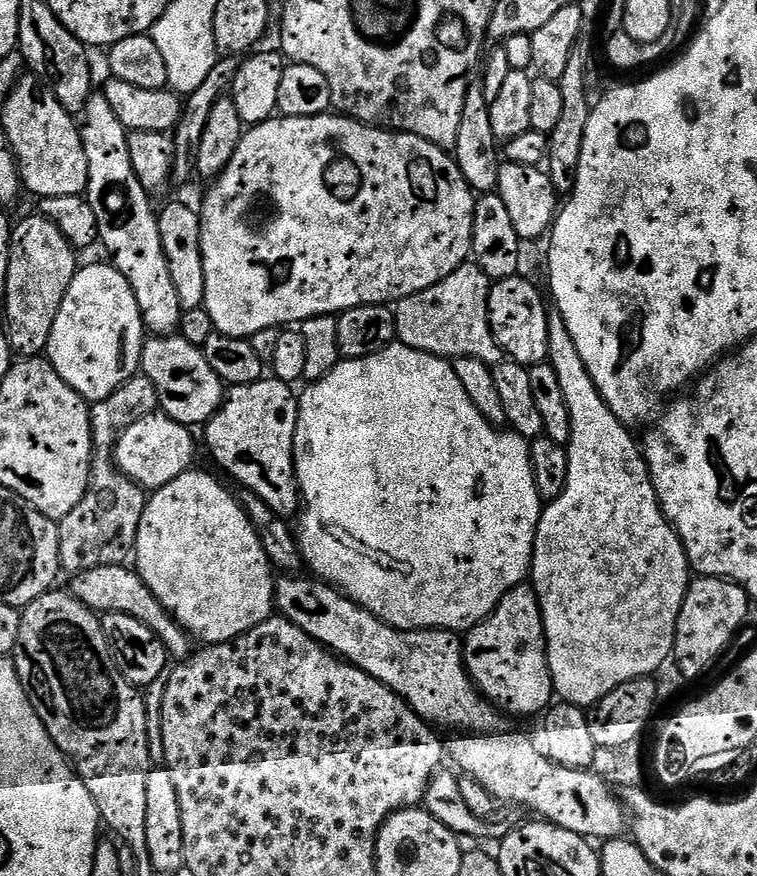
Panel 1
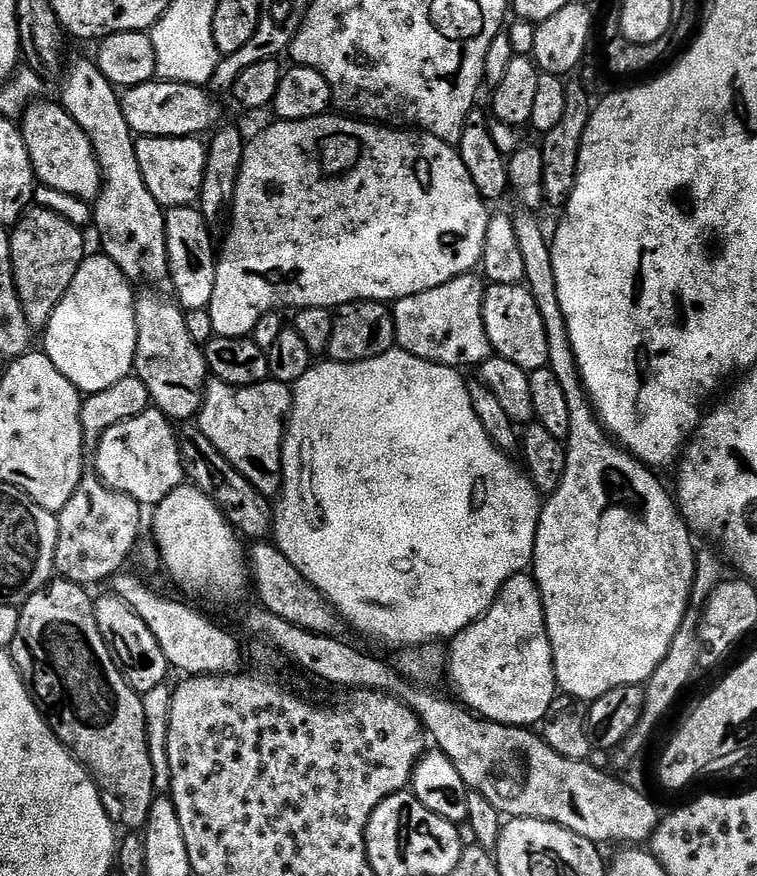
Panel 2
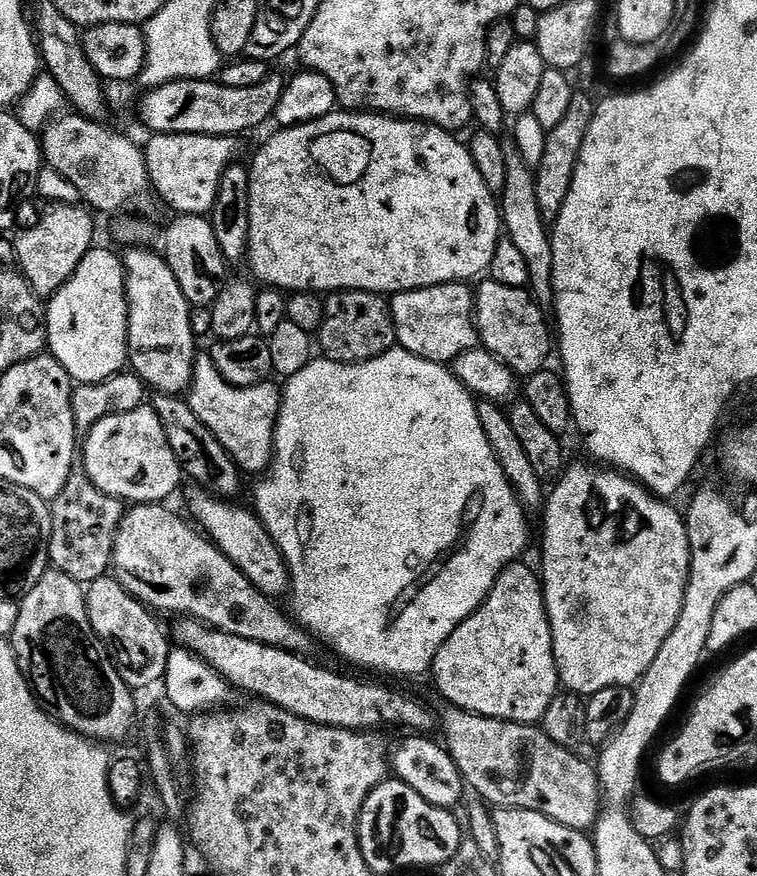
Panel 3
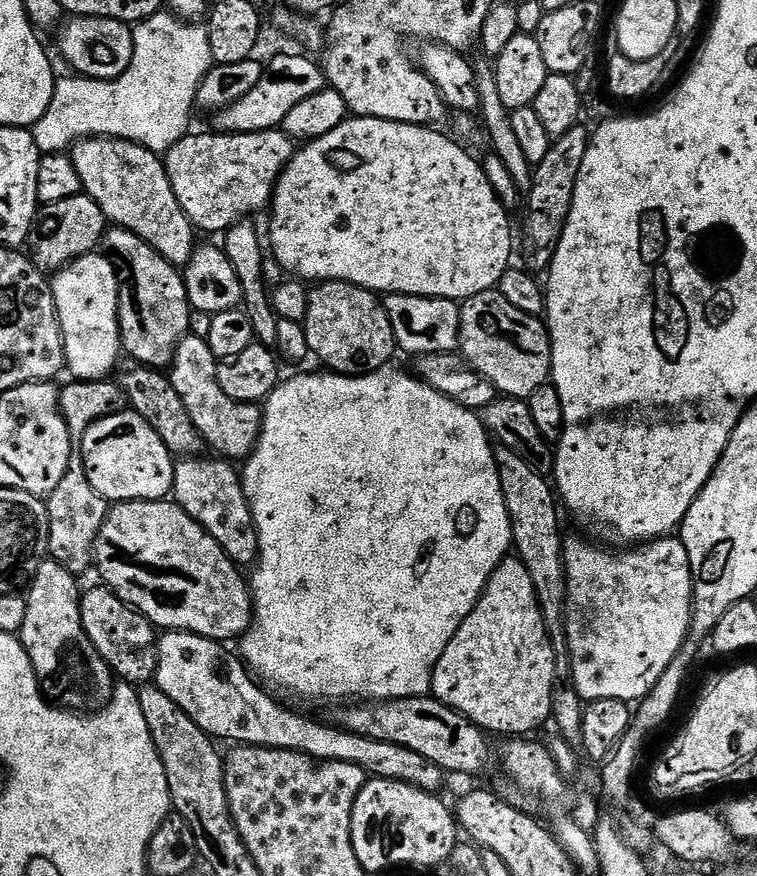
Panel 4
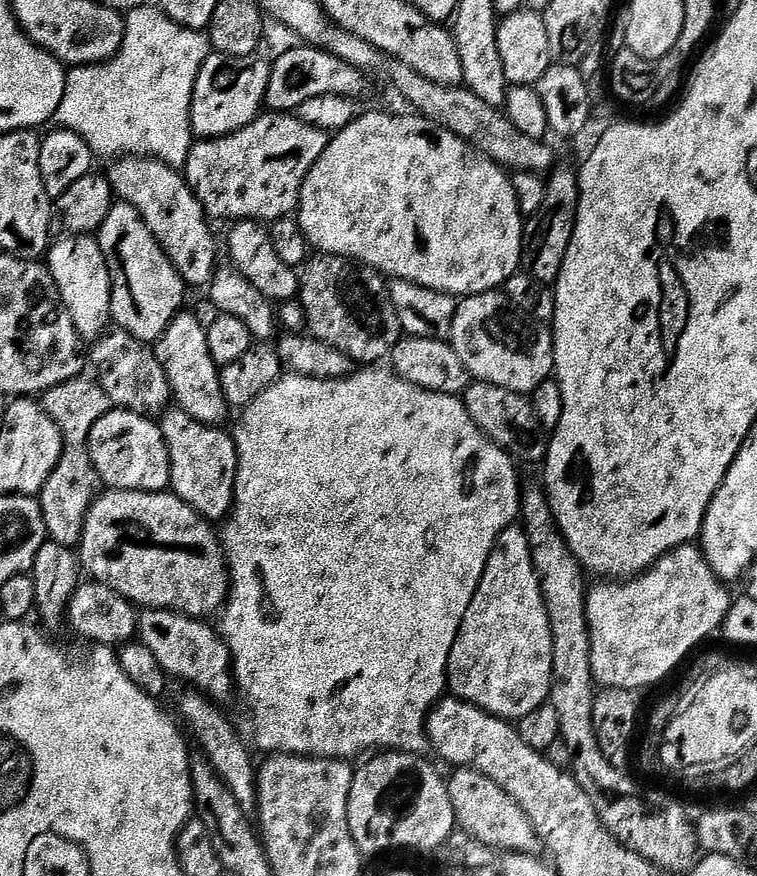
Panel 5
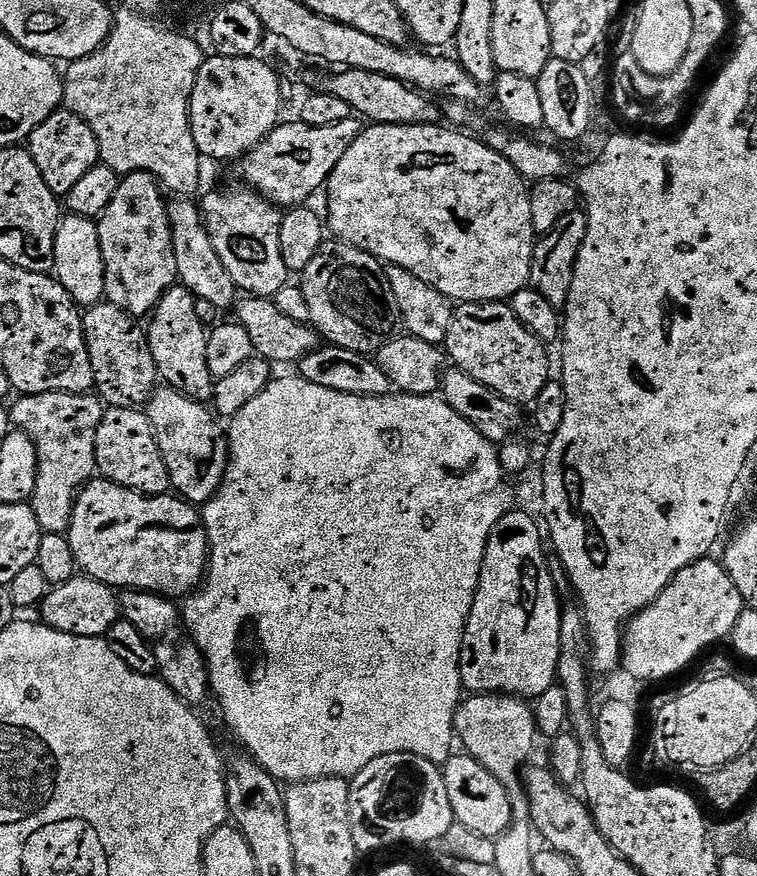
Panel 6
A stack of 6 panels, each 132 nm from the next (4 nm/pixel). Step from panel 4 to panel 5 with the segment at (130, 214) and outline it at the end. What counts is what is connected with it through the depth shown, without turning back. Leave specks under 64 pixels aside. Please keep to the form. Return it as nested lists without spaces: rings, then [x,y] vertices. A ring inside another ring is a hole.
[[[125,156],[117,159],[113,164],[116,165],[110,170],[107,169],[106,175],[115,199],[134,206],[134,210],[140,212],[140,217],[144,219],[146,226],[152,231],[154,238],[160,243],[162,250],[178,270],[178,274],[183,278],[185,285],[192,287],[193,284],[196,288],[202,287],[201,289],[211,285],[212,278],[218,271],[216,240],[212,237],[211,230],[208,229],[209,217],[192,192],[188,181],[177,169],[171,168],[169,164],[164,164],[161,160],[150,156]]]

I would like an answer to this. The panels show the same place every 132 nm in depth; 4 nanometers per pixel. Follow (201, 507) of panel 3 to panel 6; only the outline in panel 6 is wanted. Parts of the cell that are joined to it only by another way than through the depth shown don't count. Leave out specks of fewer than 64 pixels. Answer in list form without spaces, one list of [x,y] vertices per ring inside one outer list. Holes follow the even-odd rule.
[[[167,386],[152,389],[146,415],[156,436],[158,450],[166,462],[172,488],[189,504],[202,506],[216,493],[224,471],[228,469],[228,442],[222,428],[216,425],[217,417],[201,401]]]

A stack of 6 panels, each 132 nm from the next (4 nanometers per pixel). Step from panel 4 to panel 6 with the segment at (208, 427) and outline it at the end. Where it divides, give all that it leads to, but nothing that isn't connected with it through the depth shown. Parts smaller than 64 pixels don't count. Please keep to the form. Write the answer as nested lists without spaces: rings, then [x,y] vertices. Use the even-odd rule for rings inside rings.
[[[173,286],[168,289],[150,313],[146,324],[150,354],[154,354],[159,379],[169,388],[177,388],[194,400],[208,402],[212,399],[214,378],[206,366],[206,342],[209,329],[204,328],[196,313],[198,301],[187,288]]]

